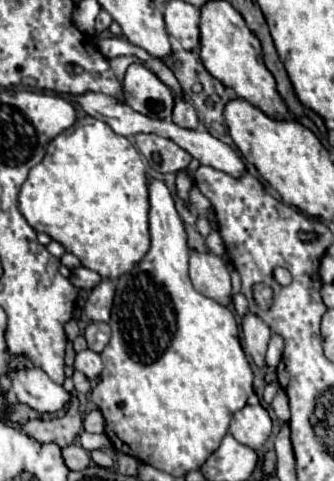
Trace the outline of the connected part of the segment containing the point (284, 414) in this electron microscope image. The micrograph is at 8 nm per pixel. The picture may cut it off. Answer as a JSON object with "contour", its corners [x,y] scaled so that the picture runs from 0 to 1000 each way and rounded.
{"contour":[[[835,807],[835,815],[829,815],[829,823],[823,823],[811,844],[817,844],[817,852],[823,852],[823,861],[829,861],[829,869],[841,877],[865,873],[865,832],[859,832],[859,819],[841,807]]]}

